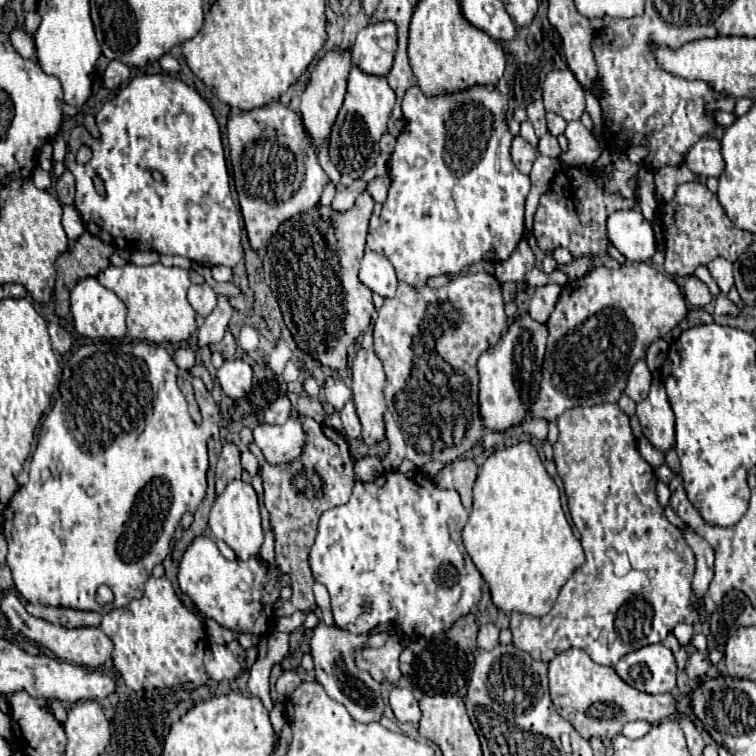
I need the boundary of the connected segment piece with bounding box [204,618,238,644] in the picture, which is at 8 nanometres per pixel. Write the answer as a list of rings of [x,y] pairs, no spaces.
[[[205,619],[204,624],[211,644],[229,643],[238,637],[238,633],[221,627],[213,619]]]

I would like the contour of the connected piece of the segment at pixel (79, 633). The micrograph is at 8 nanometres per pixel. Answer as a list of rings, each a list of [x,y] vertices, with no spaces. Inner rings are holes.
[[[3,598],[1,602],[1,612],[5,614],[5,618],[9,620],[9,624],[19,630],[23,636],[27,636],[29,640],[33,640],[35,644],[41,644],[45,648],[49,648],[55,656],[59,656],[61,660],[73,662],[73,664],[83,664],[89,668],[99,668],[109,656],[111,656],[111,640],[109,636],[101,630],[101,628],[63,628],[57,624],[51,624],[43,618],[35,618],[25,610],[23,602],[17,602],[13,598]],[[69,634],[69,636],[67,636]]]

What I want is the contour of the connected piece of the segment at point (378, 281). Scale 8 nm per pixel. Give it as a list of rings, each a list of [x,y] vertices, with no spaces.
[[[365,250],[365,256],[361,260],[359,280],[375,294],[383,298],[393,298],[397,290],[397,276],[391,266],[391,262],[373,250]]]

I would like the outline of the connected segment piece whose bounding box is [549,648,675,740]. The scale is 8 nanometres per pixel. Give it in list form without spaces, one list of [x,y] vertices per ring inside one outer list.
[[[569,648],[549,662],[549,694],[557,712],[571,722],[583,738],[611,740],[627,722],[647,720],[661,722],[675,712],[675,698],[671,694],[645,694],[625,684],[611,666],[601,666],[579,648]]]

